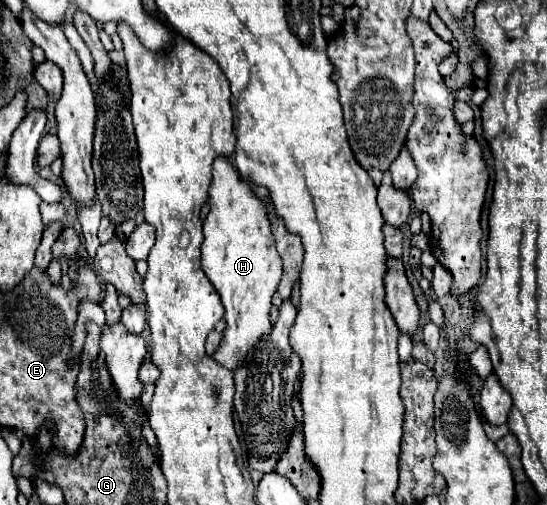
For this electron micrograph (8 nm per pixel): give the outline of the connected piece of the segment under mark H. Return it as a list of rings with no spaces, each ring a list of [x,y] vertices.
[[[215,158],[207,202],[209,214],[203,224],[205,242],[201,246],[201,268],[219,292],[227,320],[223,344],[213,358],[233,370],[241,364],[241,356],[271,328],[269,310],[271,296],[281,278],[281,256],[275,248],[275,236],[271,234],[267,202],[253,194],[251,182],[237,172],[231,158]]]

